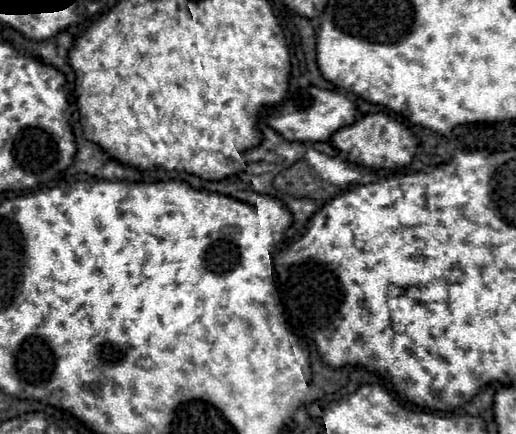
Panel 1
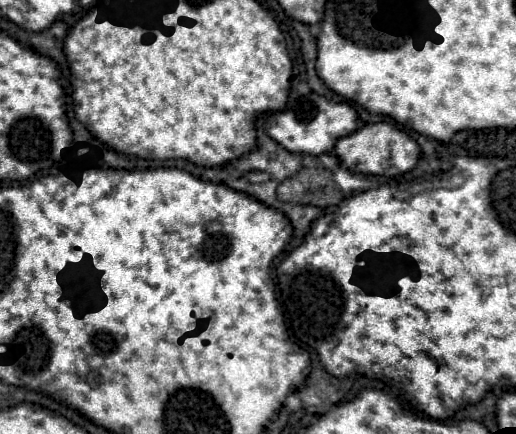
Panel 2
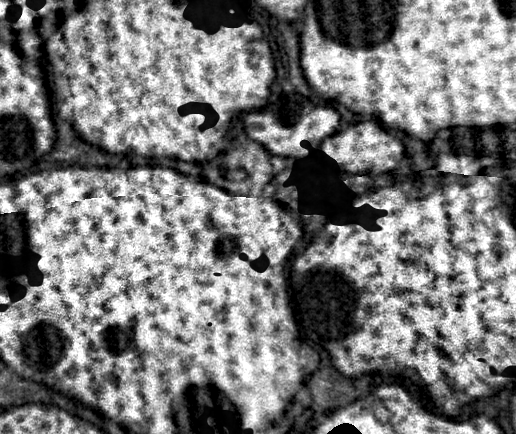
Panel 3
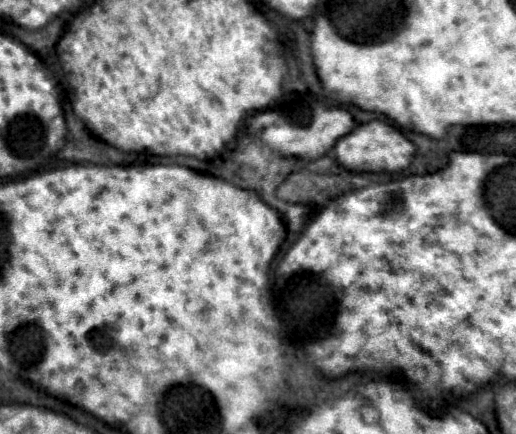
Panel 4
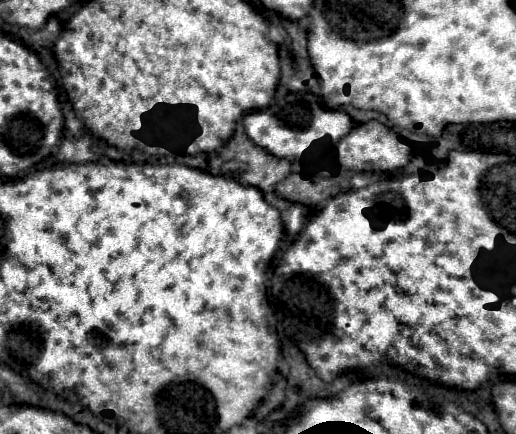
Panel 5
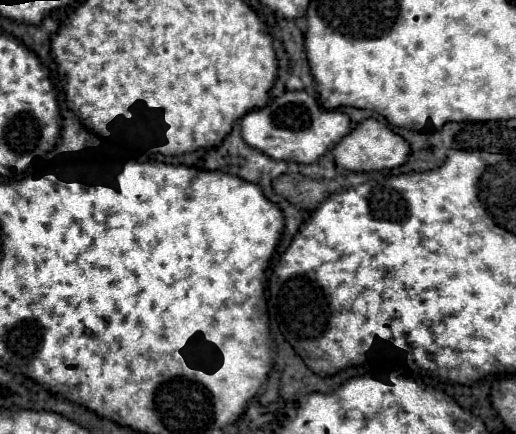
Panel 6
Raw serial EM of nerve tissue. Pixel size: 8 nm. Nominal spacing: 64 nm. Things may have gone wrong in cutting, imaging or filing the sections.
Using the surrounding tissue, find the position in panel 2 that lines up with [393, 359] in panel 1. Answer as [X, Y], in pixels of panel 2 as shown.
[397, 368]

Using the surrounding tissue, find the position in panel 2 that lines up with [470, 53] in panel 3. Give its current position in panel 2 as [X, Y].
[484, 53]

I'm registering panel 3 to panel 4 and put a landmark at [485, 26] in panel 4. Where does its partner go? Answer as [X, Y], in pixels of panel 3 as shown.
[471, 26]

